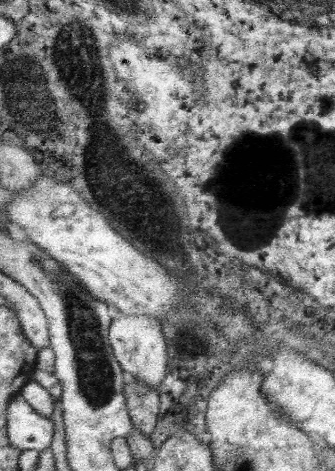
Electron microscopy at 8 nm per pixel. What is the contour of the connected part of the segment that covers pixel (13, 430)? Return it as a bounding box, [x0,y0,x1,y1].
[6,396,53,451]

